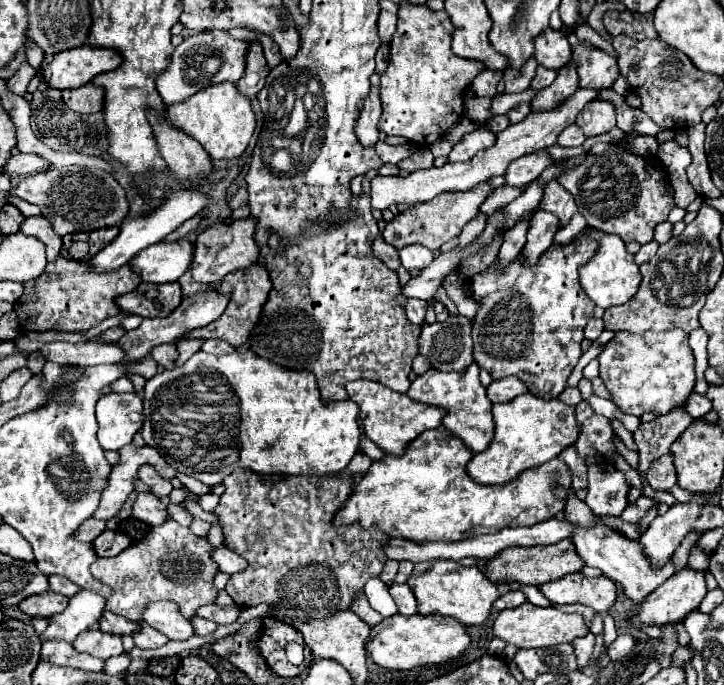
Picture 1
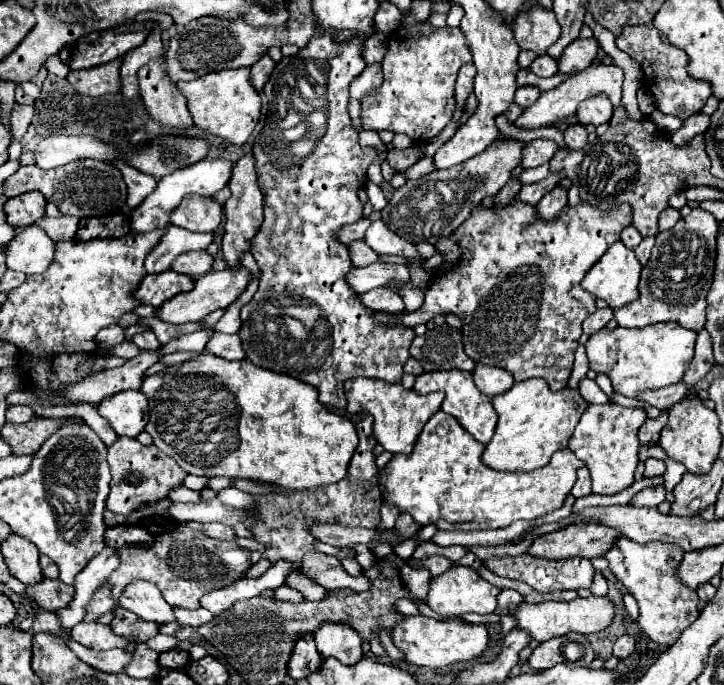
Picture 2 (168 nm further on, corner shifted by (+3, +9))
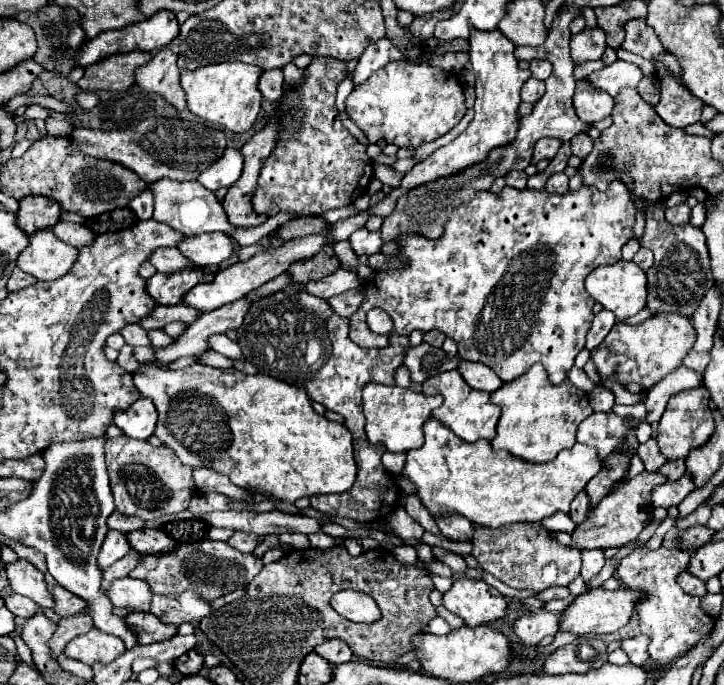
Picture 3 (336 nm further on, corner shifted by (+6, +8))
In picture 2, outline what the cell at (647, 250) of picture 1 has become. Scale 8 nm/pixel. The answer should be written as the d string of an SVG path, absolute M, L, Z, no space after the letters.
M645 237L645 239L639 243L639 247L635 249L635 255L637 255L637 259L639 259L641 265L647 265L647 261L649 261L649 257L651 257L653 243L655 243L653 237Z

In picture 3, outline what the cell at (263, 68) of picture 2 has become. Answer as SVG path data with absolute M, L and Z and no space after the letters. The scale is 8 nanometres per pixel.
M272 68L272 70L264 70L260 80L258 80L258 90L262 92L262 96L270 102L276 102L282 96L282 70L280 68Z

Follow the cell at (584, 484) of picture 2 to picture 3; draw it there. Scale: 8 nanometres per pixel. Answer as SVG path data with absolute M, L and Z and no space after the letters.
M586 490L578 492L578 496L572 500L572 506L570 506L570 518L580 524L588 514L588 494Z

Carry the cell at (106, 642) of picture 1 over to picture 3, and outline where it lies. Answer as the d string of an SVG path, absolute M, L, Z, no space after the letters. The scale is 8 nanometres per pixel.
M92 628L90 632L76 636L66 644L66 654L70 658L78 658L86 664L92 664L96 660L110 662L116 656L120 656L124 650L126 650L126 646L118 636L104 634L98 628Z

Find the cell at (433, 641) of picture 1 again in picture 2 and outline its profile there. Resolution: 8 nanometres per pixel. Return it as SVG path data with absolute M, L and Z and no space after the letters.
M405 617L403 623L397 623L391 635L393 643L405 653L405 661L413 665L423 665L429 669L441 669L459 661L471 661L481 657L489 647L489 631L485 625L471 625L459 617L447 621L435 621L431 617Z

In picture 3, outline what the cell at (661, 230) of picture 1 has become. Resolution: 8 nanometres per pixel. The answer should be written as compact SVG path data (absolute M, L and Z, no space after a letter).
M678 204L672 208L666 208L666 220L670 224L684 224L690 220L690 206L688 204Z

